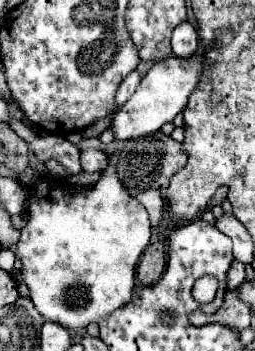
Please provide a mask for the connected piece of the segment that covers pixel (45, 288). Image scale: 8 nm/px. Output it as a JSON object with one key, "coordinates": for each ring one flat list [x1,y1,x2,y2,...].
{"coordinates":[[115,150,115,154,109,156,109,164,93,188,73,190,73,192,55,186,49,180,33,178,35,176,33,168,27,168,27,172,19,174,19,180,25,186,29,186,35,180,35,186,31,186,33,194,29,198,29,208,27,208,29,222,21,230,21,238,17,242,17,256,23,262,21,268,23,282,31,292,35,308,47,322,57,322,75,332,83,332,89,322,97,322,99,318,109,316,119,306,131,300,139,258,143,250,149,246,153,236,153,228,145,206,135,198,131,198,117,178,117,162,119,162,119,150]]}

